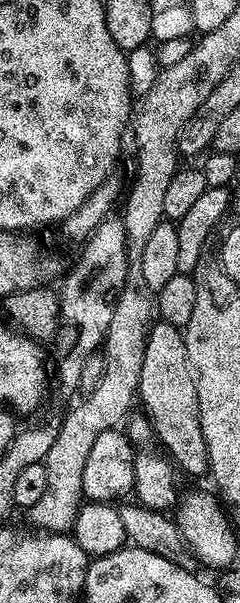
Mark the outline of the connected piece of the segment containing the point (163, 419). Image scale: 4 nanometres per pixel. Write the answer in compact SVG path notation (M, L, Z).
M157 322L151 327L151 333L145 346L145 362L141 365L141 382L139 383L138 403L144 404L145 415L150 423L154 439L163 443L166 455L173 461L174 467L191 476L206 477L209 472L207 463L207 447L205 434L201 434L201 414L197 402L195 377L191 370L191 363L187 361L187 347L183 341L183 332L171 324Z

